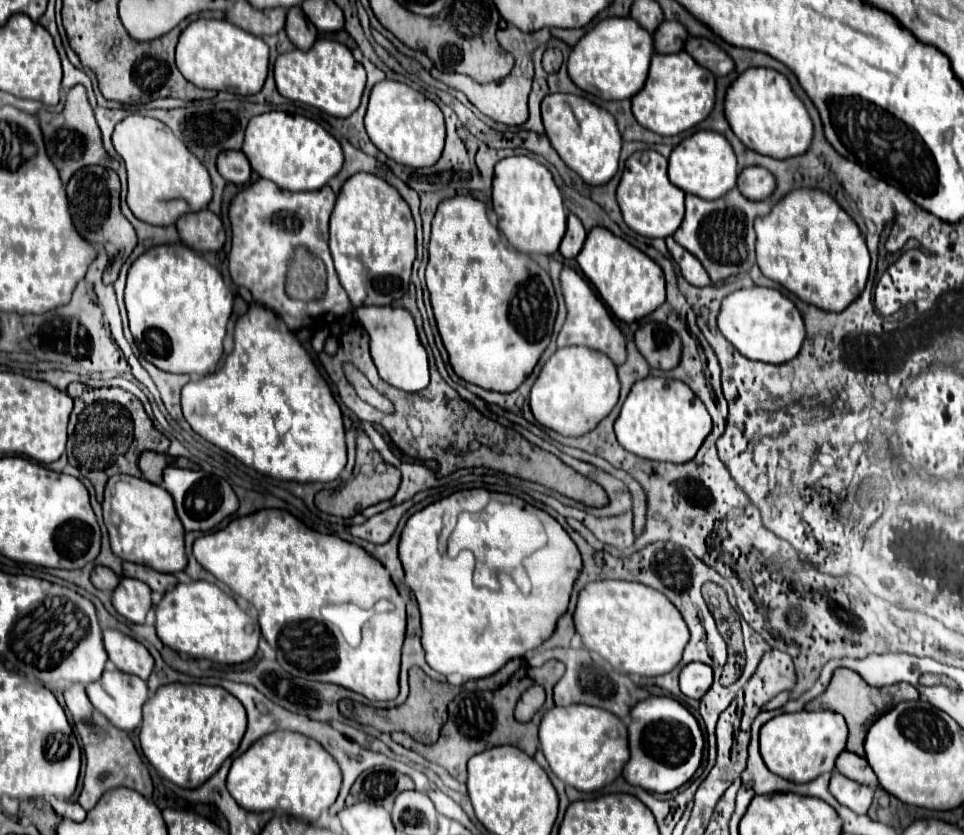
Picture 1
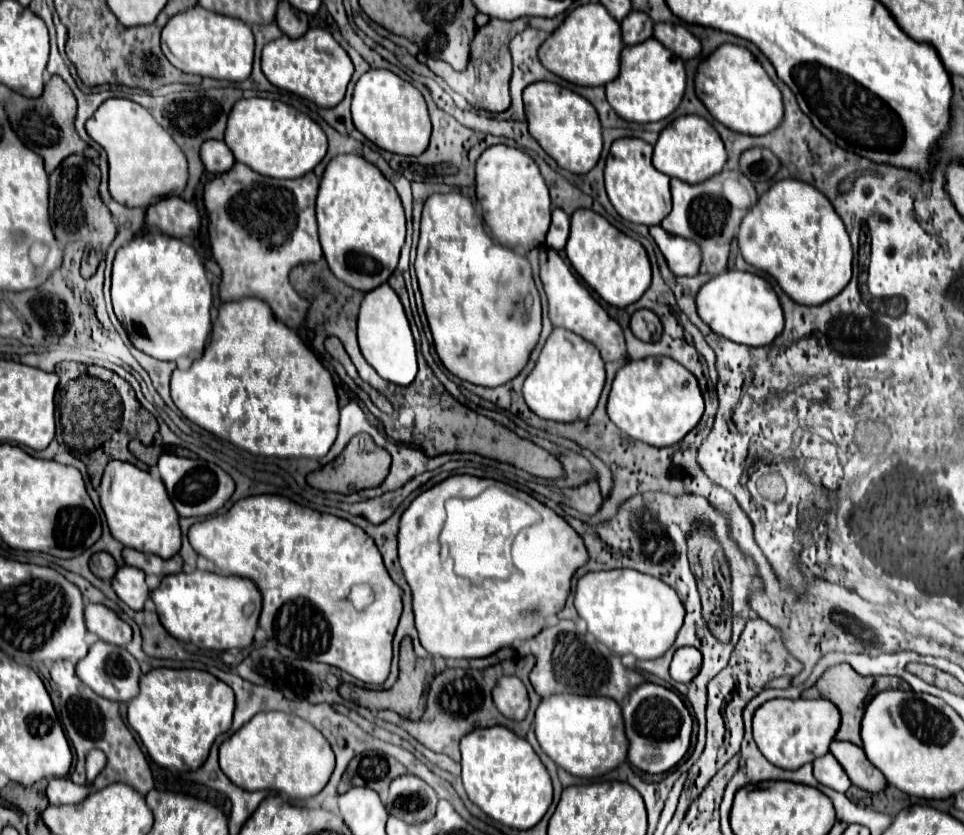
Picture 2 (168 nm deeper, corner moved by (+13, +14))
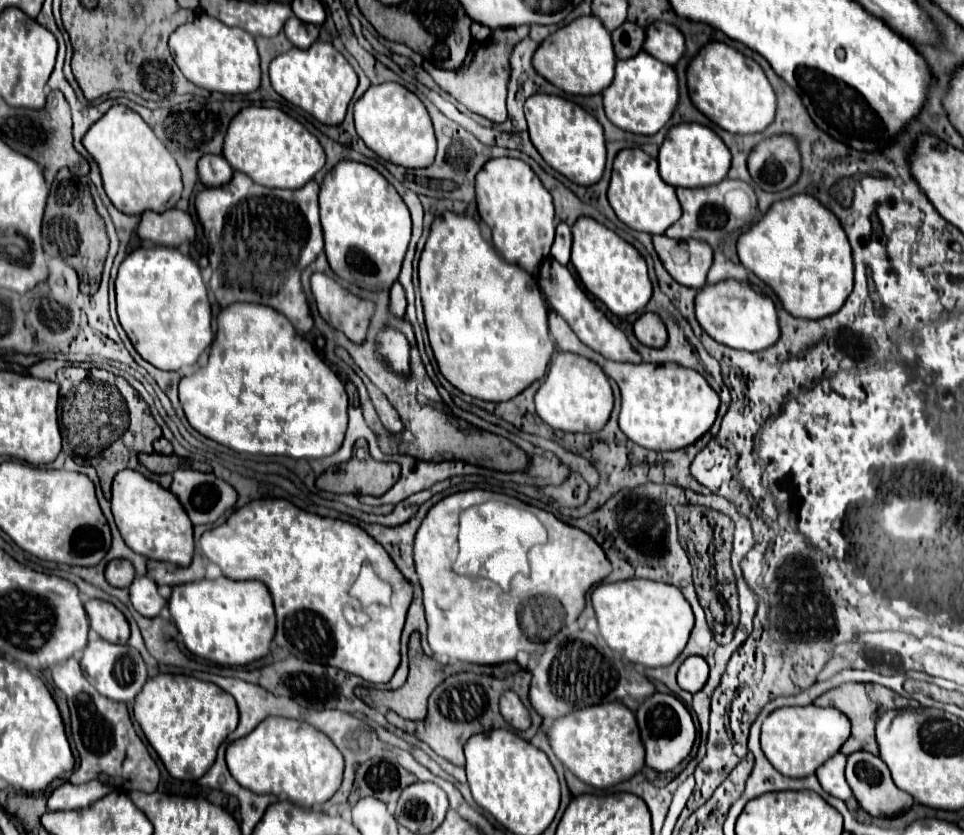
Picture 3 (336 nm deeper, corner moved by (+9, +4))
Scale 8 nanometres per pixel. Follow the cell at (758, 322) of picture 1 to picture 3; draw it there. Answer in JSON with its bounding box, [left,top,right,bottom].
[696,281,780,351]

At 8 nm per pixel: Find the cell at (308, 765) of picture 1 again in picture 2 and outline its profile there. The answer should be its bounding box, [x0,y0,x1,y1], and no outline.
[220,711,334,799]

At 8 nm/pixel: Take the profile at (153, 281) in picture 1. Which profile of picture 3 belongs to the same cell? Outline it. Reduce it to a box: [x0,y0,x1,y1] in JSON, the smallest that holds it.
[116,247,212,371]

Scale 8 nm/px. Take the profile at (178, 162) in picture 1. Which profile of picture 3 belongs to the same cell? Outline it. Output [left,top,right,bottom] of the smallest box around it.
[82,105,182,215]

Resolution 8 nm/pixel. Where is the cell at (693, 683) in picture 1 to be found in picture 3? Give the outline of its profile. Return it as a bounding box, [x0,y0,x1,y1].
[678,657,708,691]

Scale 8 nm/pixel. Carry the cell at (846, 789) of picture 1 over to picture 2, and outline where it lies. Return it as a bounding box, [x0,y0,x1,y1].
[814,753,852,793]

